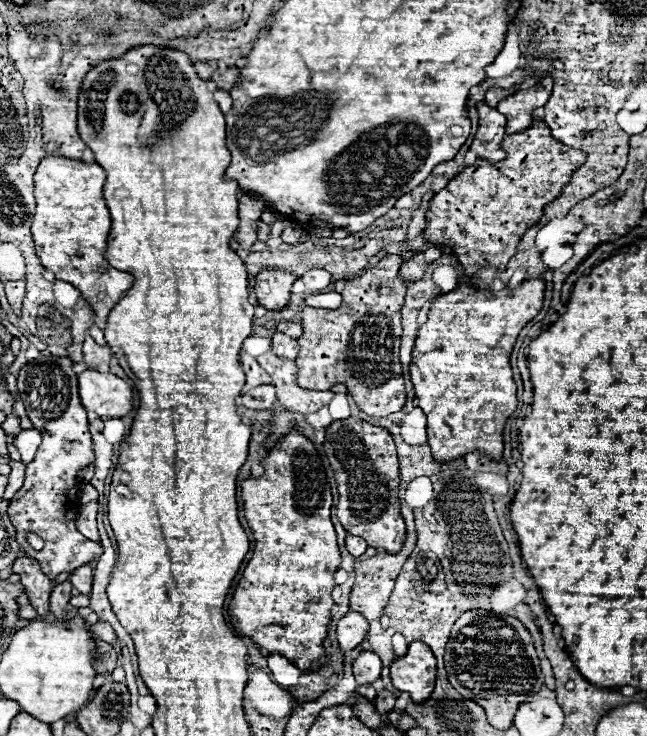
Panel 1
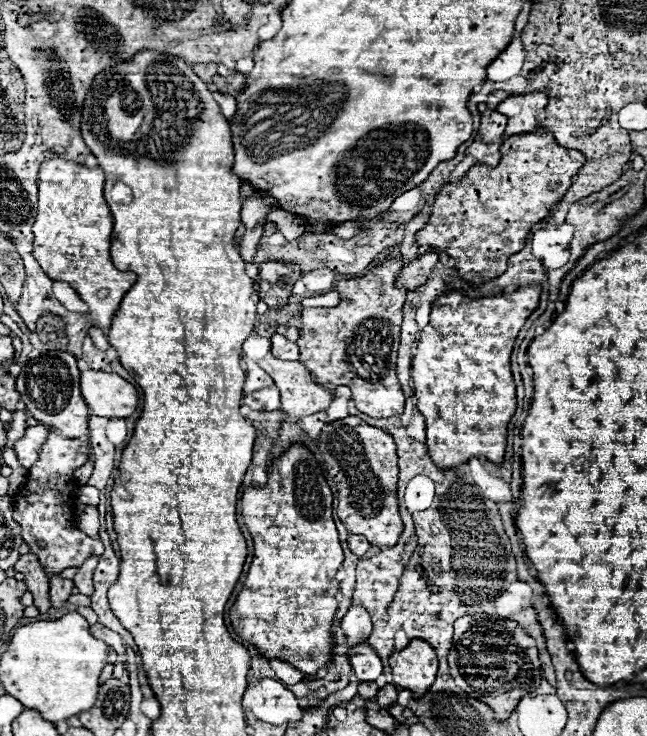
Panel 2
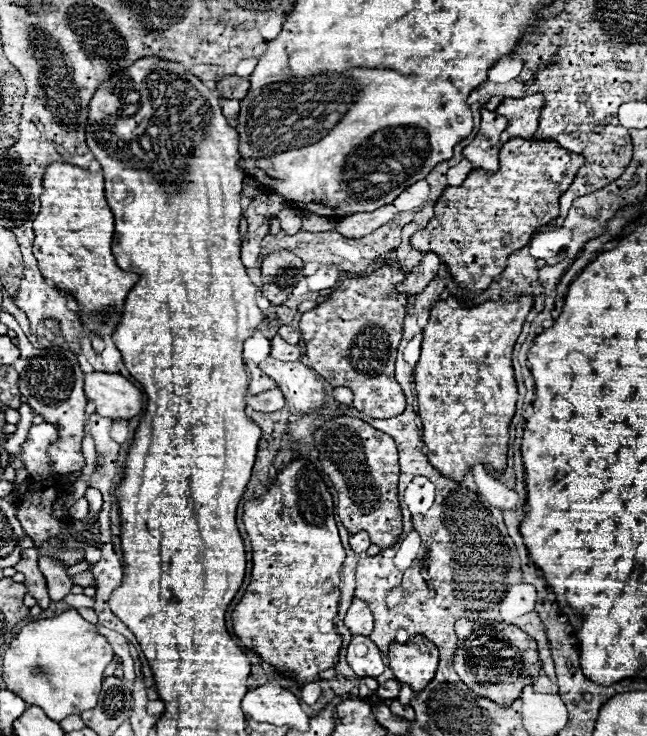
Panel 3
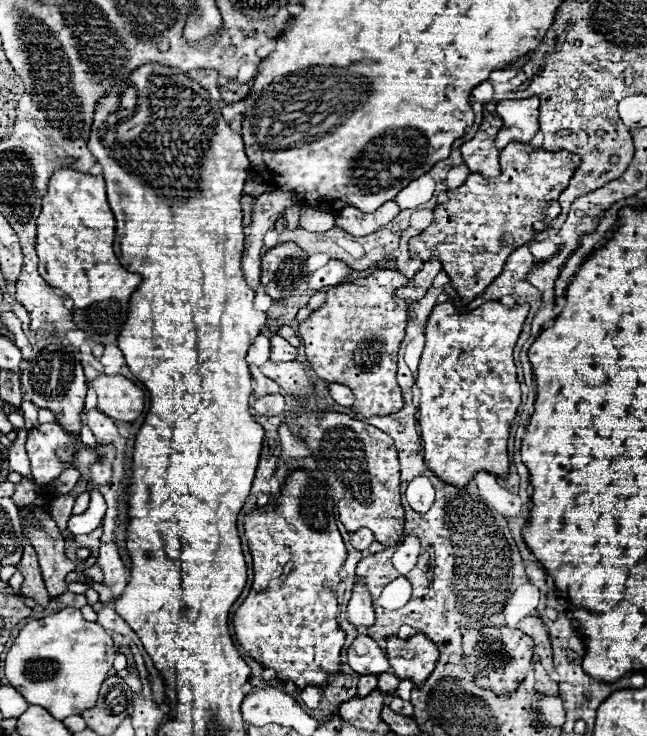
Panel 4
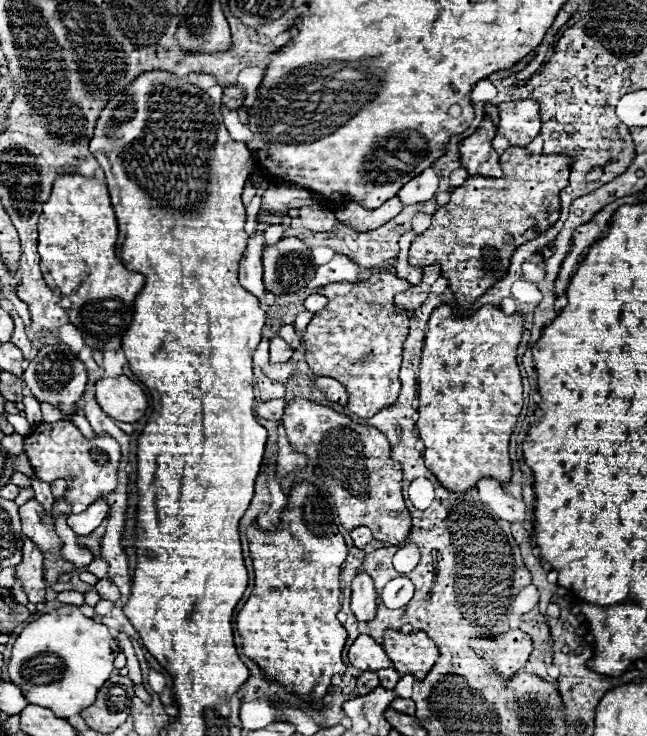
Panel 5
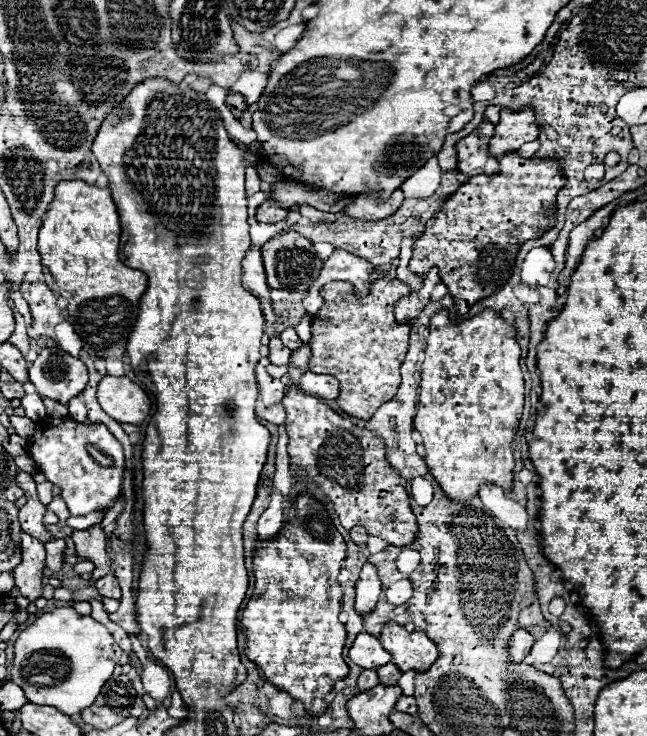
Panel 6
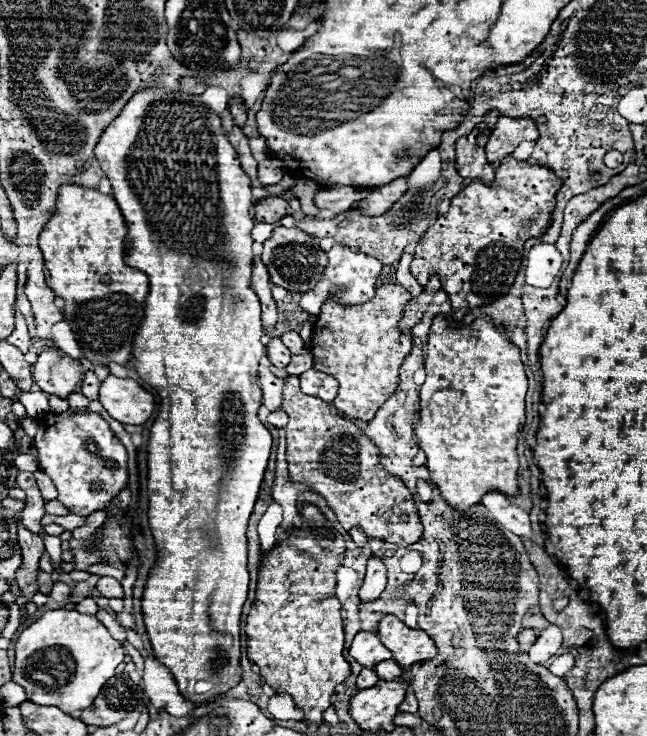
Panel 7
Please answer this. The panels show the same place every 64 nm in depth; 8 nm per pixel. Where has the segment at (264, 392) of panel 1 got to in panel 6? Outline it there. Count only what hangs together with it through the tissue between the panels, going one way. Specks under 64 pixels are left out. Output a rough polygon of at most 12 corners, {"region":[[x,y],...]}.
{"region":[[282,404],[266,408],[262,418],[272,424],[284,424]]}

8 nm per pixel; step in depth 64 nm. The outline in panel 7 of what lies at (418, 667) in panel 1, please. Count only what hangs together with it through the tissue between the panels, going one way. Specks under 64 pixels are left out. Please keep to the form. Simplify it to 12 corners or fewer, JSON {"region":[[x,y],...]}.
{"region":[[392,614],[378,636],[402,668],[436,656],[424,630],[412,630]]}

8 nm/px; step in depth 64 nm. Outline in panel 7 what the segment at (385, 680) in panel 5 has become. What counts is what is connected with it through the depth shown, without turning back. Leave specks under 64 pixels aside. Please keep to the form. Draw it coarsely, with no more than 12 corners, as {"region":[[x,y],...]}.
{"region":[[394,660],[376,664],[380,680],[394,680],[404,670]]}

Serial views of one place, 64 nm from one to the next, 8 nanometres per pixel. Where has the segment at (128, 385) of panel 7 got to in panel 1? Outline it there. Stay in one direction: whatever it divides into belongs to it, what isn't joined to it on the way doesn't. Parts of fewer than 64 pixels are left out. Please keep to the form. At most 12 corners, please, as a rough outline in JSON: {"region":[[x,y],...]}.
{"region":[[112,372],[78,374],[80,400],[98,418],[124,418],[132,386]]}

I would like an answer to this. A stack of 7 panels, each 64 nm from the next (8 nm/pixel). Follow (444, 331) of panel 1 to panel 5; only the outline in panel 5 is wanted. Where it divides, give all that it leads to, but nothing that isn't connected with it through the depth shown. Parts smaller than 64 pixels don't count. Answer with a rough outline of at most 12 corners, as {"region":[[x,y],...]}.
{"region":[[522,316],[428,320],[416,420],[450,492],[510,482]]}

